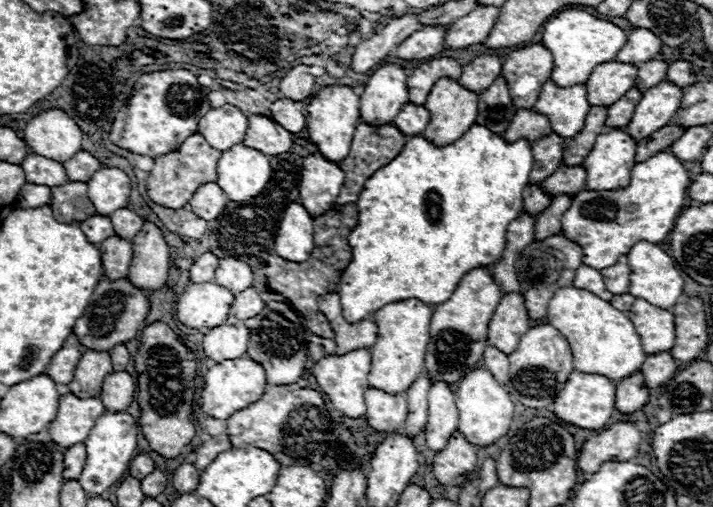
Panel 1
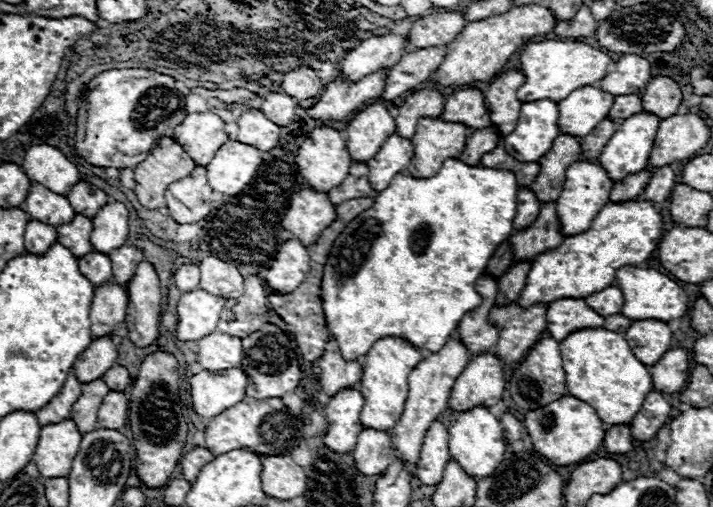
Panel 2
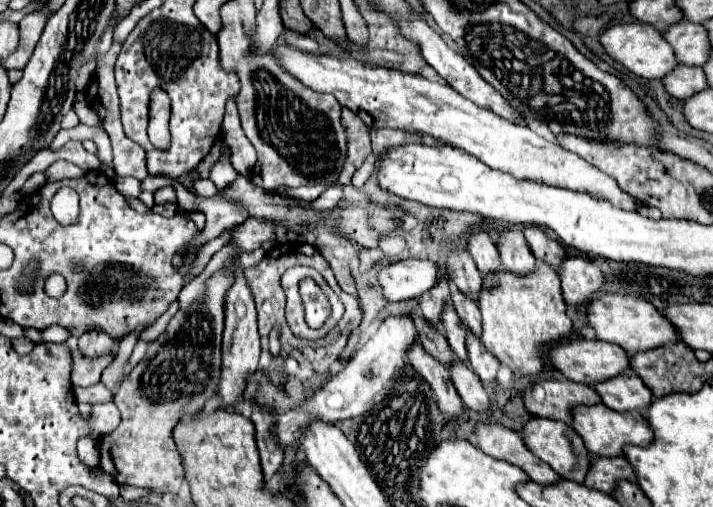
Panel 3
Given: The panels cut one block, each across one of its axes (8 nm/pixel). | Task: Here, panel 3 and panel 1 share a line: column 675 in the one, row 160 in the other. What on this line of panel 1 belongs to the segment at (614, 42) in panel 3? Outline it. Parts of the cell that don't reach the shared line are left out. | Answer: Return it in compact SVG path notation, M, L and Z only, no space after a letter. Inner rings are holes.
M48 110L28 122L24 130L24 142L34 154L64 164L76 156L76 152L80 152L82 132L68 114Z

